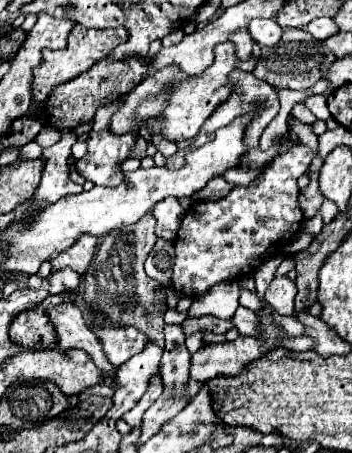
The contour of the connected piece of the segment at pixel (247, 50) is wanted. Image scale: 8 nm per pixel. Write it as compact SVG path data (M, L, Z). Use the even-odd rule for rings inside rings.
M245 30L235 32L235 36L231 36L229 40L235 44L235 50L237 50L237 54L239 54L239 60L241 60L241 62L251 60L251 48L253 48L253 40L251 40L251 36L249 36Z

